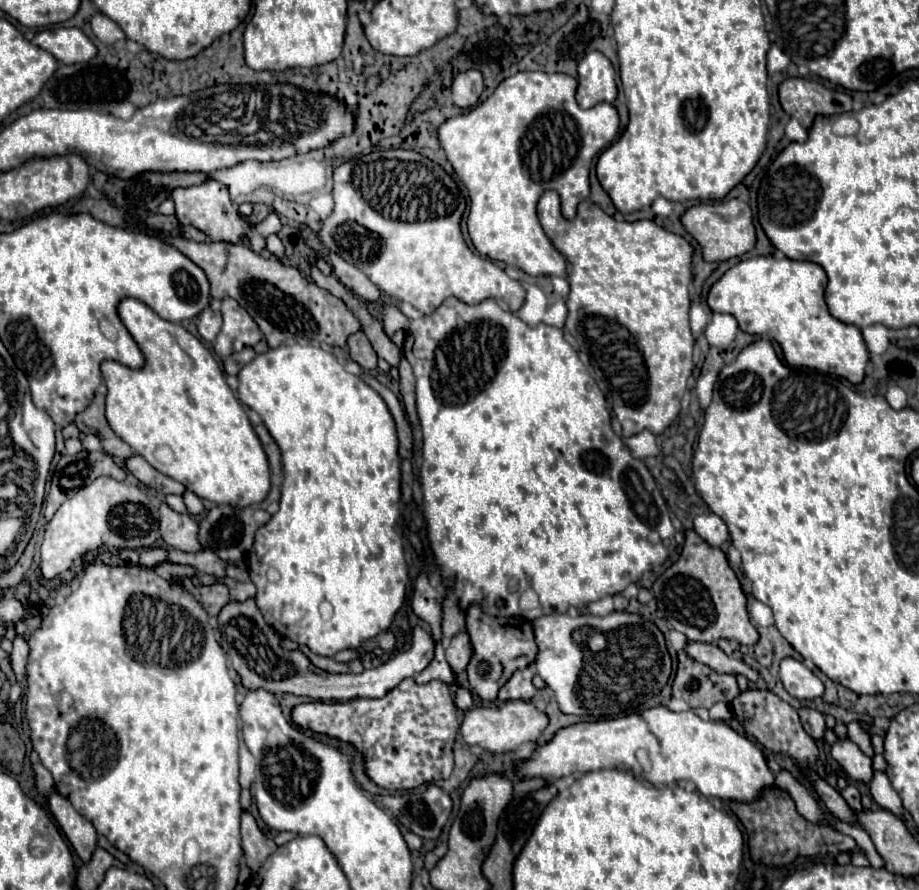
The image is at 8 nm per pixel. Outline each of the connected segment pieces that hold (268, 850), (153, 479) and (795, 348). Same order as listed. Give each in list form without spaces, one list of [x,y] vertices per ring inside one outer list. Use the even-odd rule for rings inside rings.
[[[243,810],[241,814],[241,848],[243,860],[253,872],[257,872],[267,856],[277,850],[277,844],[267,840],[267,836],[257,828],[255,818],[247,810]]]
[[[133,454],[133,456],[125,458],[123,462],[125,462],[125,468],[127,468],[141,484],[145,484],[145,486],[149,486],[149,488],[153,488],[153,490],[157,490],[157,492],[161,492],[161,494],[177,494],[177,496],[181,496],[181,494],[185,492],[185,486],[183,486],[183,484],[179,484],[179,482],[175,482],[173,478],[169,478],[169,476],[157,472],[157,470],[155,470],[147,460],[143,460],[139,454]]]
[[[757,256],[737,262],[709,290],[707,304],[713,312],[735,316],[747,334],[771,336],[779,342],[789,366],[807,366],[859,384],[865,376],[867,348],[857,326],[833,318],[823,300],[827,274],[819,264],[789,260],[785,256]]]

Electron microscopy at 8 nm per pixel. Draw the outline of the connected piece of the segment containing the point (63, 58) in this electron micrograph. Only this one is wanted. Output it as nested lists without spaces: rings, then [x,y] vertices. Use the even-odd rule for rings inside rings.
[[[47,28],[37,32],[31,42],[53,54],[63,64],[87,62],[97,54],[93,42],[79,28]]]

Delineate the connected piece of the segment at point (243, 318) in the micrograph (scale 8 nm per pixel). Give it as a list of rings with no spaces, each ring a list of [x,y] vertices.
[[[221,300],[223,328],[215,338],[215,352],[225,358],[243,348],[251,348],[261,340],[261,330],[255,320],[235,300]]]

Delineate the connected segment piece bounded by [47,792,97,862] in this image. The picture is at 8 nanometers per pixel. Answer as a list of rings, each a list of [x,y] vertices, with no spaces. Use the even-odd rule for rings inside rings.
[[[57,792],[49,794],[47,806],[49,806],[53,818],[57,820],[57,824],[61,826],[63,834],[67,836],[67,840],[71,842],[77,856],[83,862],[89,862],[89,858],[91,858],[91,854],[97,846],[97,832],[95,832],[93,824],[87,822],[81,814],[77,814],[73,810],[71,802],[67,798],[63,798],[61,794],[57,794]],[[87,828],[89,828],[89,840],[87,840]]]

